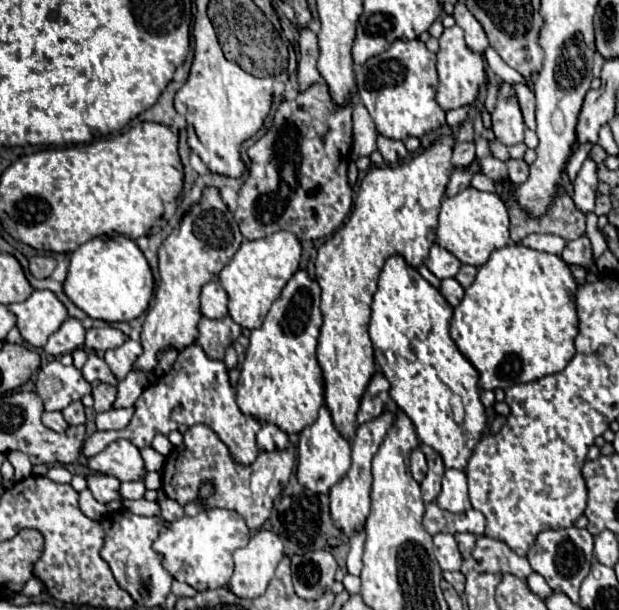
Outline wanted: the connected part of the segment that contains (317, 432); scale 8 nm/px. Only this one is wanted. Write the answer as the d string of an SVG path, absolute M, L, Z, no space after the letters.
M326 405L320 407L318 417L314 423L310 423L302 435L300 435L300 443L298 443L298 481L300 485L308 487L314 493L328 493L330 487L340 481L340 477L344 477L346 469L350 469L352 463L352 441L348 437L344 437L334 421L332 415L328 411Z

